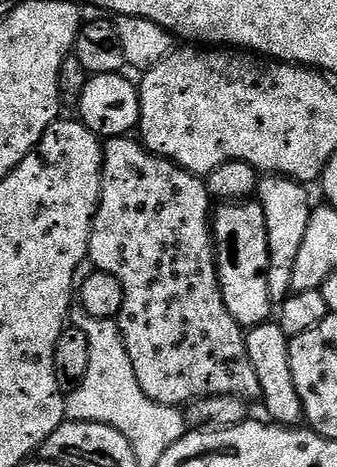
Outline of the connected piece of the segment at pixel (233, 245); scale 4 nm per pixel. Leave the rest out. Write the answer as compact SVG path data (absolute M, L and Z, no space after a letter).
M237 200L219 207L212 214L212 233L216 239L218 279L224 302L228 312L242 327L259 326L272 318L268 292L268 228L264 208L256 200Z

